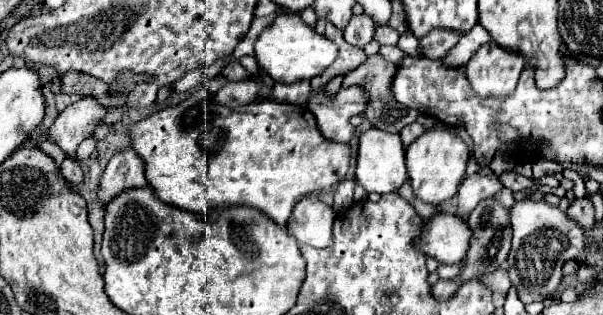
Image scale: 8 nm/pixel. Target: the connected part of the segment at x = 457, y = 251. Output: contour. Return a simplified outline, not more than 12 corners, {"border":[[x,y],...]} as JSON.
{"border":[[463,218],[427,220],[419,248],[437,262],[463,264],[473,232]]}

